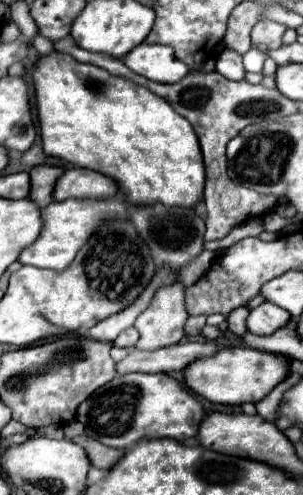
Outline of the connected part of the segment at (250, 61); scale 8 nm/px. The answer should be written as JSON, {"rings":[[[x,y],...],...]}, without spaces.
{"rings":[[[251,48],[247,54],[243,54],[245,70],[247,70],[247,72],[261,72],[265,58],[267,58],[265,52],[261,52],[261,50],[257,50],[257,48]]]}

